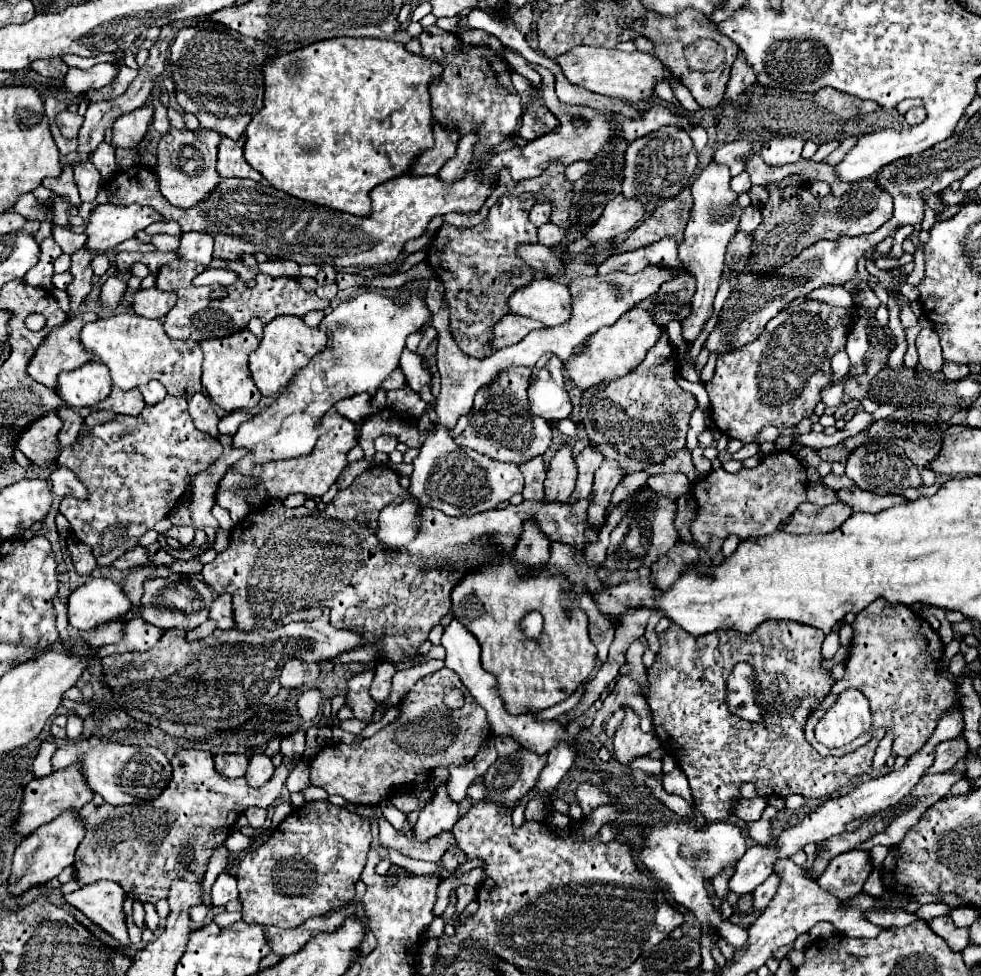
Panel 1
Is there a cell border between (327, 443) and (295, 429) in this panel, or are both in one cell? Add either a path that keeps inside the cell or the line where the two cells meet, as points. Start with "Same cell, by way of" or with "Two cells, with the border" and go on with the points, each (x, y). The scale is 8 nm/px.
Two cells, with the border (249, 453), (253, 454), (253, 458), (257, 463), (308, 455), (313, 451), (319, 435), (322, 435), (323, 415), (326, 415), (333, 409)

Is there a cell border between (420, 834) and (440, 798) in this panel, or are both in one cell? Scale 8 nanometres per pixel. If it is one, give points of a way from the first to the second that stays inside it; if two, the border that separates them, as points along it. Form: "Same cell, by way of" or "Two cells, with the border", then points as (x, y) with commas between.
Same cell, by way of (421, 829), (432, 819)

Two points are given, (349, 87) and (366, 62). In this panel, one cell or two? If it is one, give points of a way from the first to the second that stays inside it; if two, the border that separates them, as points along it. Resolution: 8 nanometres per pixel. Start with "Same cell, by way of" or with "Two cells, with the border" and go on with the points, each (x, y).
Same cell, by way of (356, 79)

